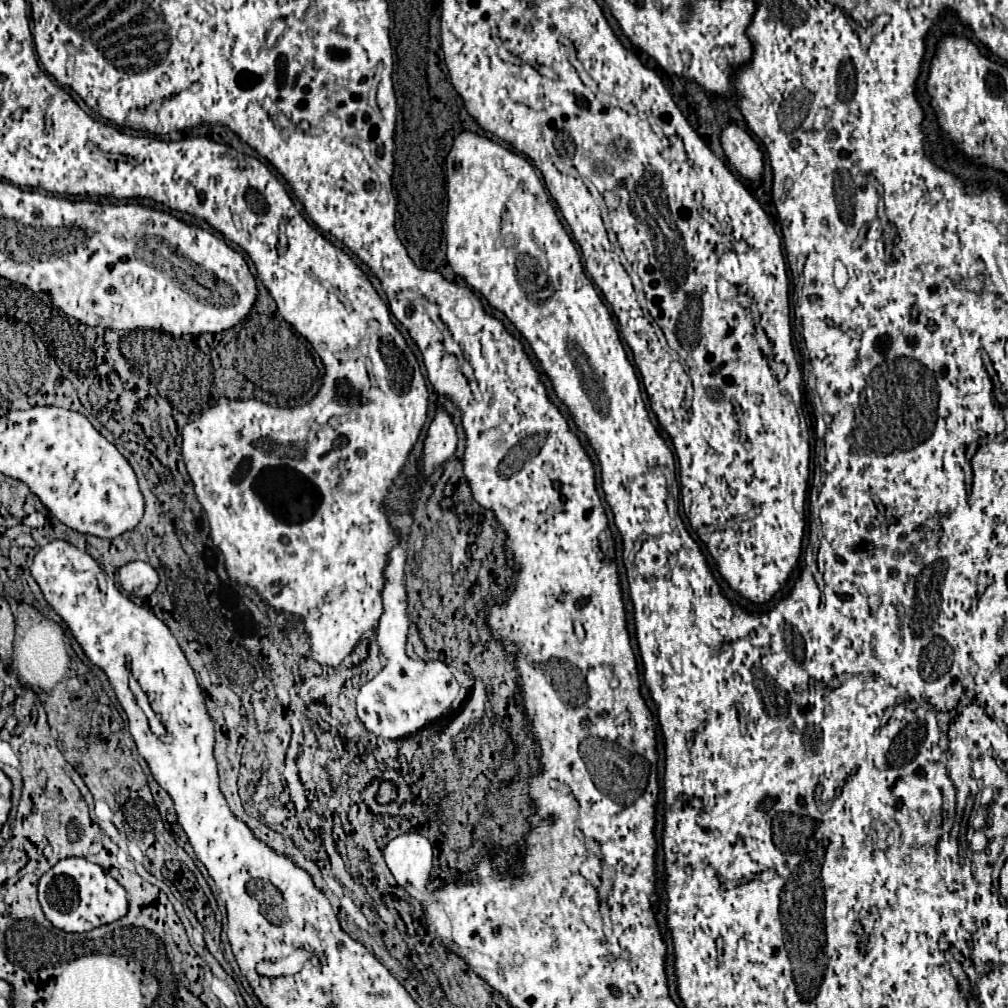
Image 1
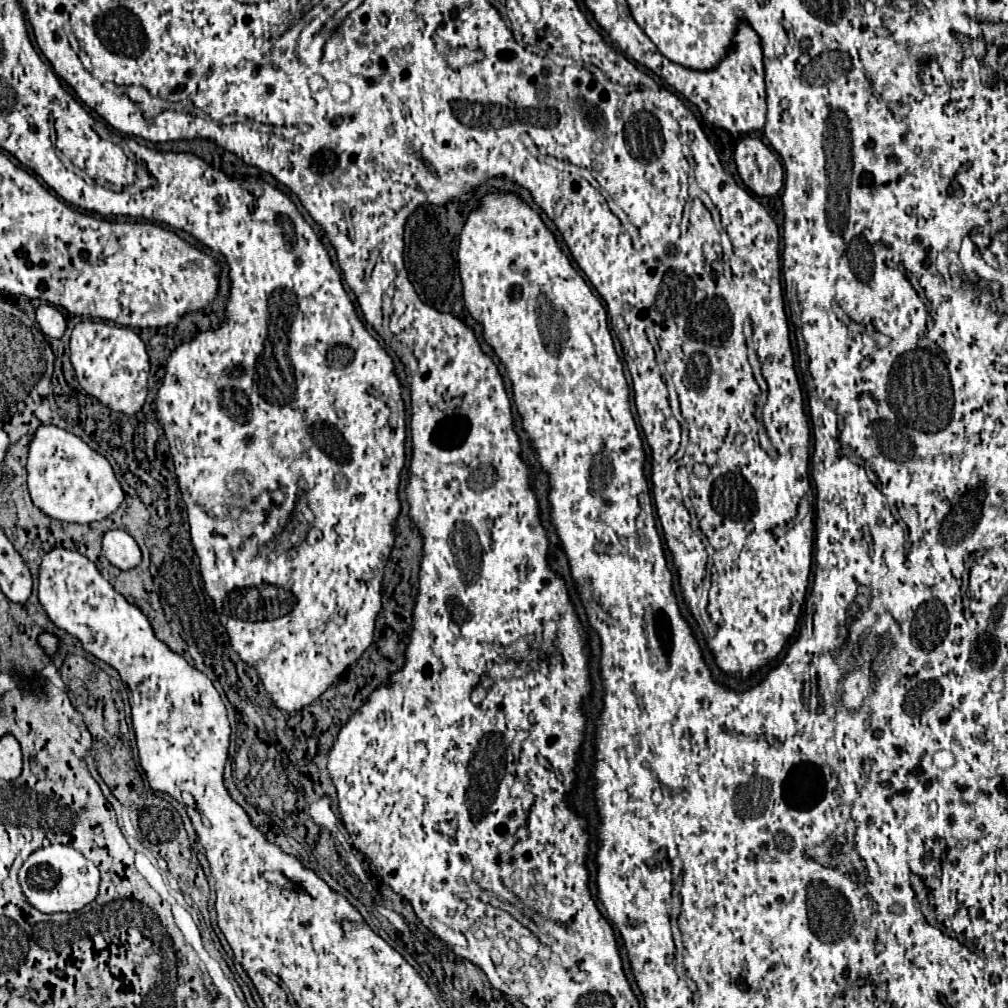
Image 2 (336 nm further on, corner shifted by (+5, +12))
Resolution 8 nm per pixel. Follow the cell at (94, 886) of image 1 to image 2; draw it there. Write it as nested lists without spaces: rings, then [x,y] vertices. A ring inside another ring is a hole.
[[[52,844],[36,850],[20,868],[20,886],[28,902],[40,912],[78,912],[90,904],[100,890],[100,870],[72,846]]]

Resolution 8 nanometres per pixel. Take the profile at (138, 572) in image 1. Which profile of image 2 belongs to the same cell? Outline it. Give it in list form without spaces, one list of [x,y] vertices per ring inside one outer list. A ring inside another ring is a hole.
[[[110,530],[102,540],[104,556],[120,570],[132,570],[142,562],[142,552],[136,540],[124,530]]]

